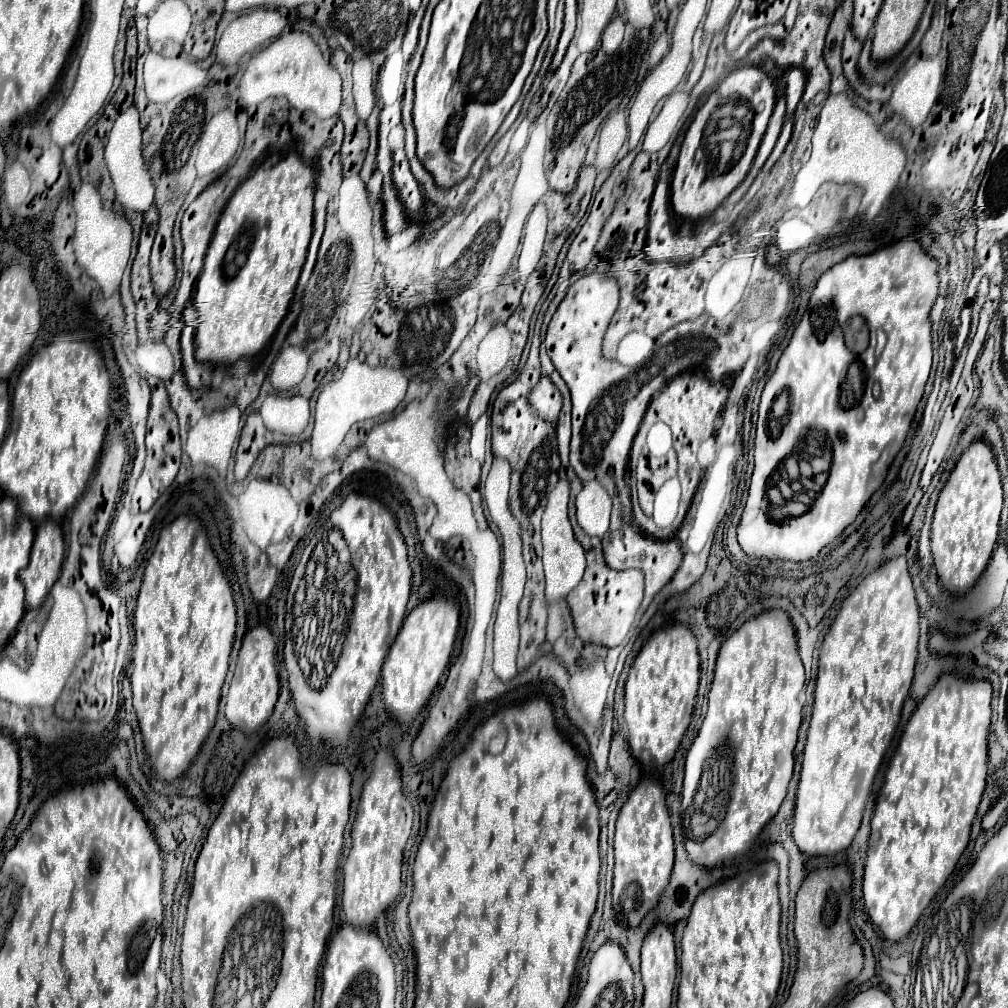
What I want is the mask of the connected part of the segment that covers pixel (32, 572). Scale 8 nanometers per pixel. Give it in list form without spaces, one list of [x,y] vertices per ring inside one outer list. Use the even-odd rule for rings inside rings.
[[[42,522],[36,530],[30,564],[20,570],[18,578],[24,582],[26,604],[38,610],[48,596],[50,588],[60,576],[60,566],[64,560],[64,538],[56,522]]]

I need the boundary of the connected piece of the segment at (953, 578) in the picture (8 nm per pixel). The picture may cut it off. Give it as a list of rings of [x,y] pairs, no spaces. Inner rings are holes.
[[[978,440],[962,454],[942,488],[932,522],[932,556],[940,584],[948,592],[966,594],[984,572],[998,538],[1002,510],[1002,484],[994,454]]]

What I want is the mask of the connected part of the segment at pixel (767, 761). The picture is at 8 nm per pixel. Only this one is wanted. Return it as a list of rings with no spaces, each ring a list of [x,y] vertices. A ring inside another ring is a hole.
[[[770,610],[744,622],[722,644],[708,694],[708,712],[686,756],[682,790],[686,850],[698,866],[712,868],[726,856],[748,852],[768,820],[778,812],[794,772],[794,746],[802,722],[802,704],[798,700],[802,688],[804,666],[798,656],[796,634],[790,618],[782,610]]]

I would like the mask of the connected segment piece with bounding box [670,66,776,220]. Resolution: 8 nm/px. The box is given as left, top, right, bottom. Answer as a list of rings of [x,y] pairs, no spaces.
[[[744,66],[730,72],[720,82],[718,96],[720,106],[714,116],[712,116],[712,100],[708,100],[696,112],[684,136],[680,156],[672,174],[670,184],[672,208],[678,216],[690,220],[714,214],[714,210],[744,180],[776,104],[772,80],[756,66]]]

